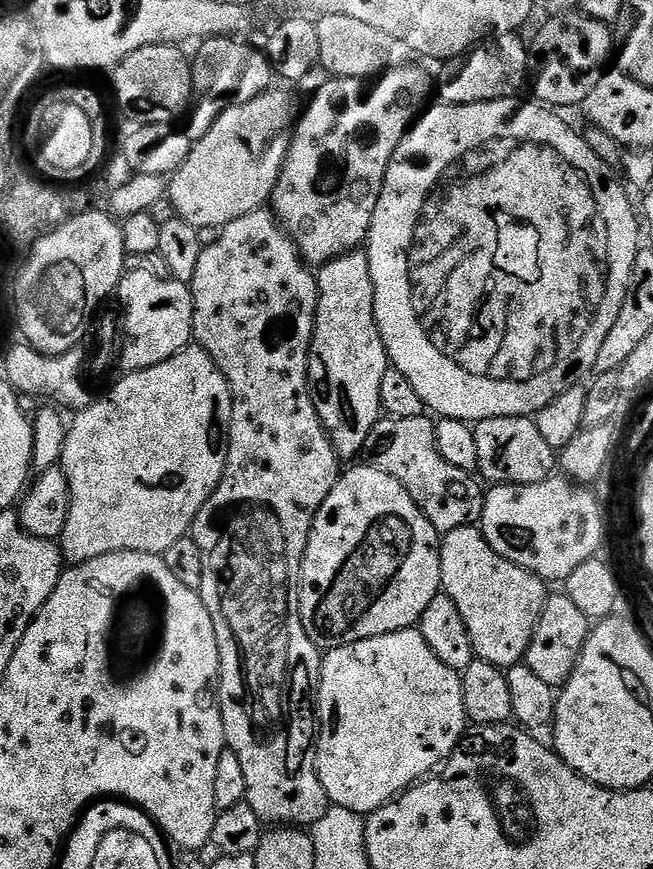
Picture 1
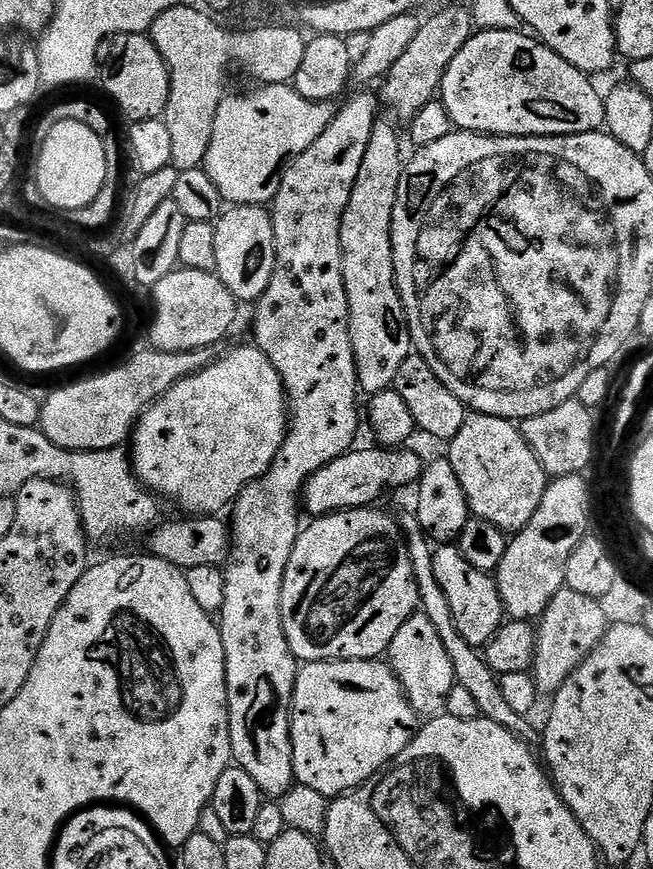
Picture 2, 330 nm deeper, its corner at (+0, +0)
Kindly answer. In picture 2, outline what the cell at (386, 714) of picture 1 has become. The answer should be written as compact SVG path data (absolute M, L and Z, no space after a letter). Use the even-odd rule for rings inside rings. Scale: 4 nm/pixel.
M383 659L375 660L313 660L305 663L296 673L296 685L292 695L292 765L296 775L295 783L302 786L310 786L310 790L318 790L318 794L329 798L343 796L345 792L353 792L355 788L373 779L384 771L394 758L410 746L418 731L418 717L416 711L410 706L398 678L392 673L391 668Z

